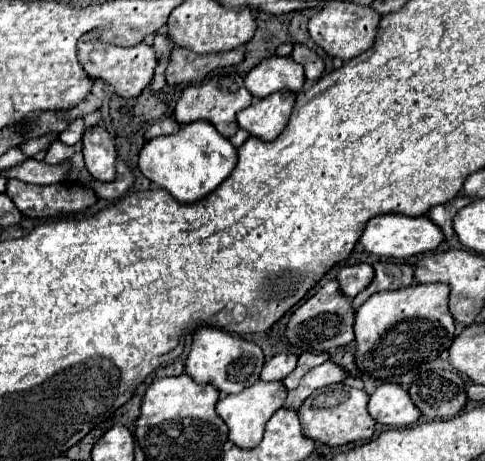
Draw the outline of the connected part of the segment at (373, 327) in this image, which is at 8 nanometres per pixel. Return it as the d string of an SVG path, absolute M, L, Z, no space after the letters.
M444 283L432 285L410 285L400 291L382 291L374 293L358 311L354 321L354 335L356 335L356 353L354 361L358 371L368 373L372 379L392 381L422 363L432 363L440 357L450 343L454 341L454 319L448 313L448 287Z

